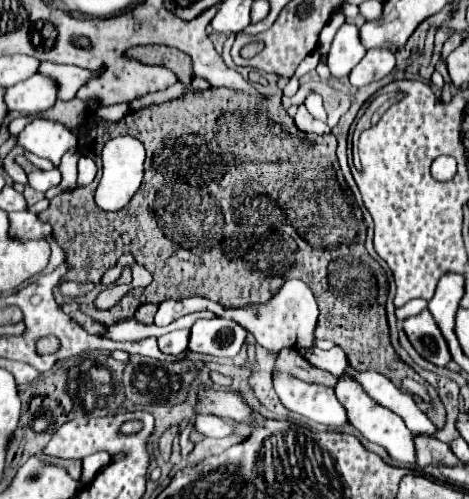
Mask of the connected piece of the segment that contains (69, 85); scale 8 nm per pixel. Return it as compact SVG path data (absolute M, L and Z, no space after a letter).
M44 61L38 71L48 73L50 77L56 77L56 83L60 85L58 99L66 99L66 101L76 97L76 91L94 77L90 69L82 69L76 65L58 65L50 61Z

